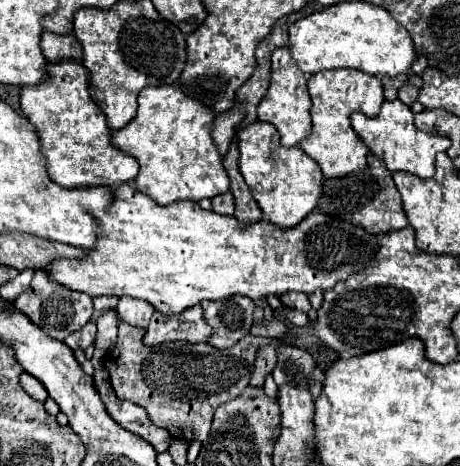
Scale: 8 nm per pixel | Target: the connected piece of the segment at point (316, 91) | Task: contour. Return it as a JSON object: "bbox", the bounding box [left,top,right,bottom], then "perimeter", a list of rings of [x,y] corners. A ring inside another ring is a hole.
{"bbox":[299,69,385,179],"perimeter":[[[333,69],[319,71],[309,77],[309,93],[311,93],[311,117],[313,131],[305,137],[299,147],[319,163],[323,175],[327,179],[349,175],[351,171],[363,171],[367,167],[369,147],[359,139],[359,135],[351,127],[351,113],[361,111],[365,115],[377,115],[385,101],[383,85],[375,75],[357,71],[357,69]]]}

